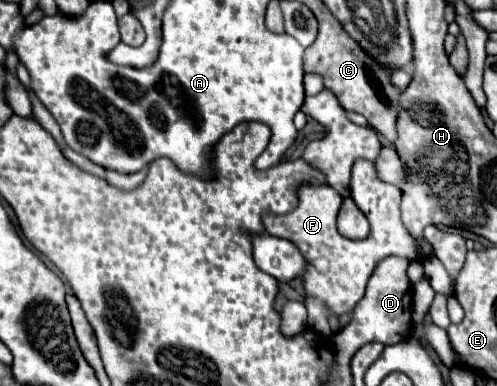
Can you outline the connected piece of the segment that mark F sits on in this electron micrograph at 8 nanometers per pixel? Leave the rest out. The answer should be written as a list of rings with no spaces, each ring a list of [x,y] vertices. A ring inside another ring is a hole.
[[[357,160],[351,178],[351,198],[357,208],[367,216],[371,224],[371,234],[365,240],[349,240],[337,230],[337,212],[341,208],[343,198],[329,186],[313,186],[301,184],[297,188],[299,204],[293,212],[273,214],[263,212],[263,226],[271,236],[287,238],[293,242],[303,254],[307,268],[303,272],[303,288],[305,288],[305,306],[309,308],[309,328],[321,336],[331,336],[327,332],[327,320],[331,314],[341,316],[351,312],[355,304],[363,298],[367,280],[377,266],[377,260],[387,256],[403,256],[407,260],[423,260],[433,252],[427,242],[415,244],[403,222],[399,220],[399,188],[395,184],[381,182],[375,174],[373,162]]]

